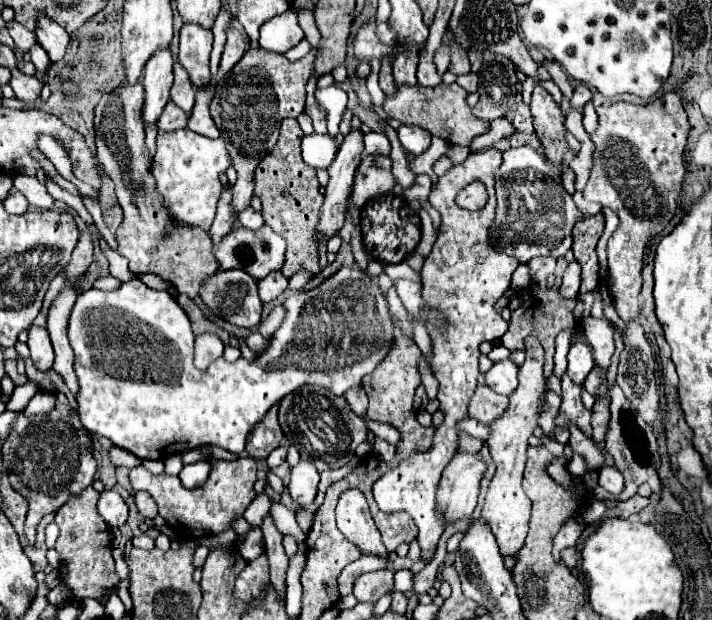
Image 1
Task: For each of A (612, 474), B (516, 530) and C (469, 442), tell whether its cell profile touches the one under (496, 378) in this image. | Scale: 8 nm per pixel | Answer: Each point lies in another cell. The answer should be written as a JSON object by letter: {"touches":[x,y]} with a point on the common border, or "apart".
{"A":"apart","B":{"touches":[517,383]},"C":"apart"}

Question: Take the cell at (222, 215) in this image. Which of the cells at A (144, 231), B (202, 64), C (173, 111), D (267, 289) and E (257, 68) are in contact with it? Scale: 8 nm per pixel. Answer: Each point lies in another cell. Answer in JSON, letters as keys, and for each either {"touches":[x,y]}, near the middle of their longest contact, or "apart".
{"A":{"touches":[210,239]},"B":"apart","C":"apart","D":"apart","E":{"touches":[230,206]}}

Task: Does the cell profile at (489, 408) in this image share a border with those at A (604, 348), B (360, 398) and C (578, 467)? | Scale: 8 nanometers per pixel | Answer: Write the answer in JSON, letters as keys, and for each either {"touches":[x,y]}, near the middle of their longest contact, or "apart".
{"A":"apart","B":"apart","C":"apart"}

